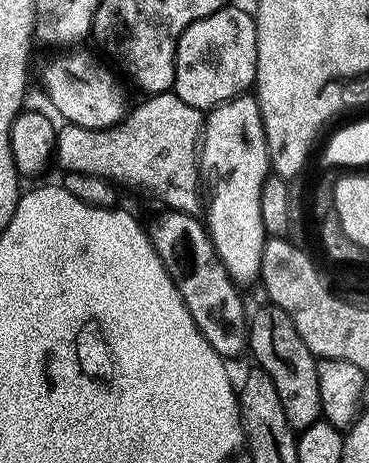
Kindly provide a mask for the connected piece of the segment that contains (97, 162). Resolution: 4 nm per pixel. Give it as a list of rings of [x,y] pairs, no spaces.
[[[173,92],[152,94],[141,100],[143,102],[134,111],[131,109],[121,121],[102,130],[71,124],[63,125],[63,130],[61,127],[56,134],[53,161],[59,162],[63,166],[61,168],[63,171],[100,176],[123,187],[135,186],[138,190],[147,190],[148,193],[163,198],[169,209],[197,215],[204,206],[203,195],[202,198],[198,195],[198,186],[200,190],[198,152],[204,125],[203,111],[196,109],[192,104],[184,104],[184,100],[180,100],[180,96]]]

